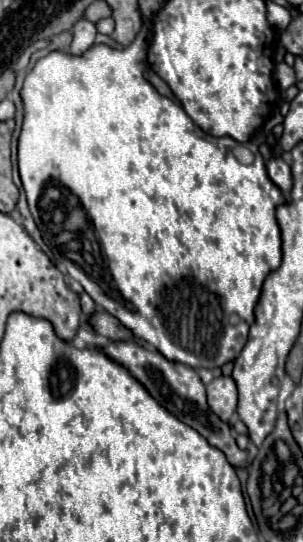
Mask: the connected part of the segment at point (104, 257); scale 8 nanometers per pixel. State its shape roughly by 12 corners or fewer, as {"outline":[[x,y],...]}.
{"outline":[[124,49],[50,51],[18,171],[52,251],[168,361],[240,355],[280,267],[234,157]]}

